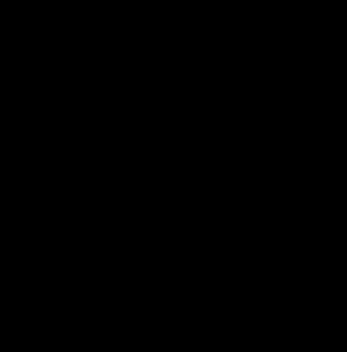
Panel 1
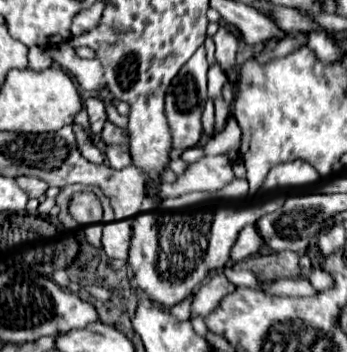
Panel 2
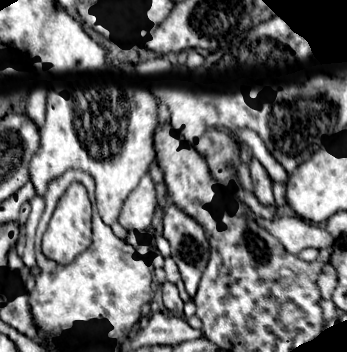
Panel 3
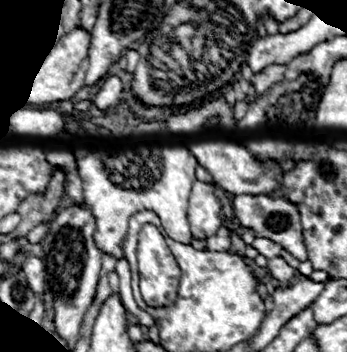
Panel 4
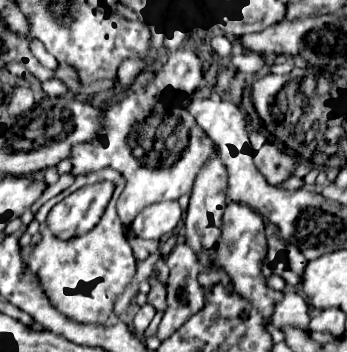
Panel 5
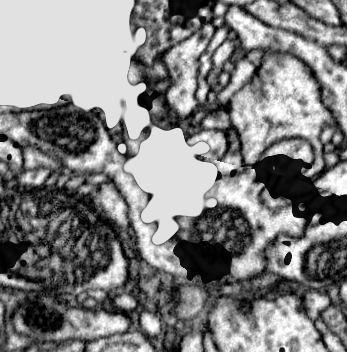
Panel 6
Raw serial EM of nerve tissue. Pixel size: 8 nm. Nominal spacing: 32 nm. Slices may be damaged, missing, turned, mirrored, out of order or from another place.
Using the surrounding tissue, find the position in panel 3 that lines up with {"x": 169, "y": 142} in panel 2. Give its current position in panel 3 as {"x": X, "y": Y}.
{"x": 179, "y": 203}

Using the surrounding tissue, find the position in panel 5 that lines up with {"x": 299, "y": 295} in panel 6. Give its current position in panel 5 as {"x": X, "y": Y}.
{"x": 72, "y": 87}

